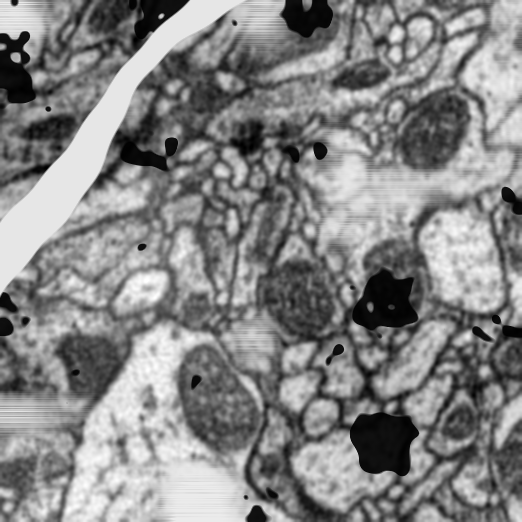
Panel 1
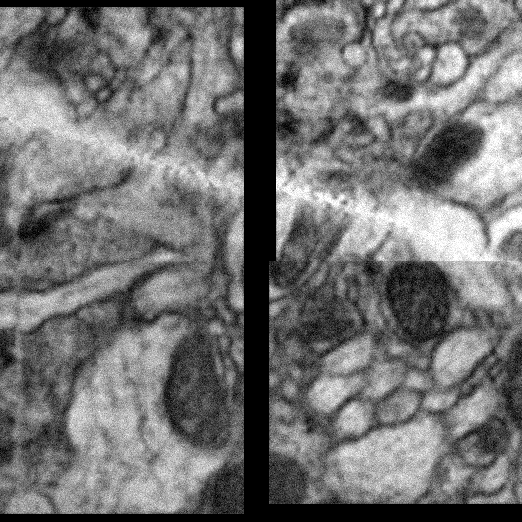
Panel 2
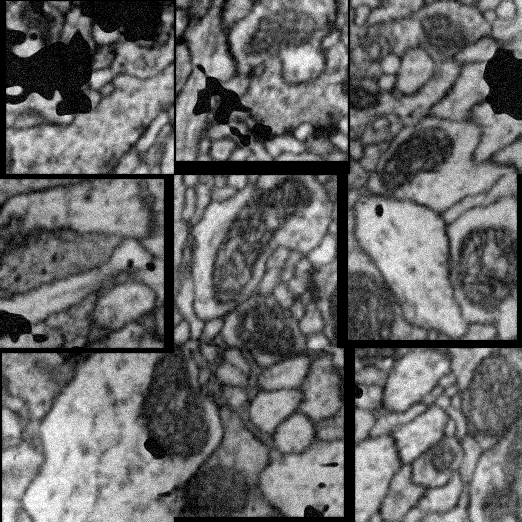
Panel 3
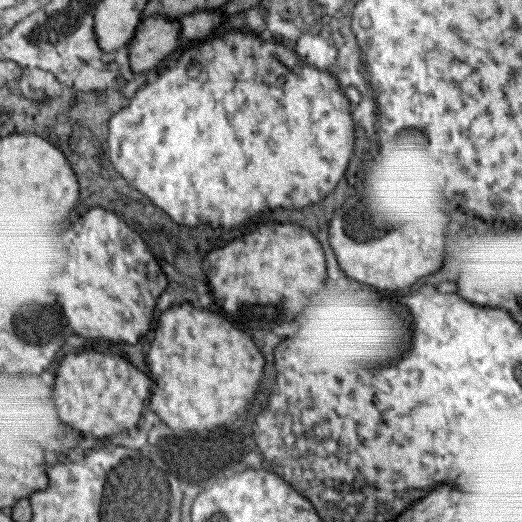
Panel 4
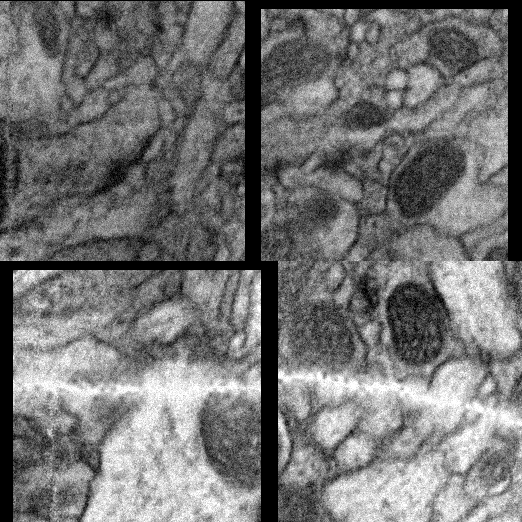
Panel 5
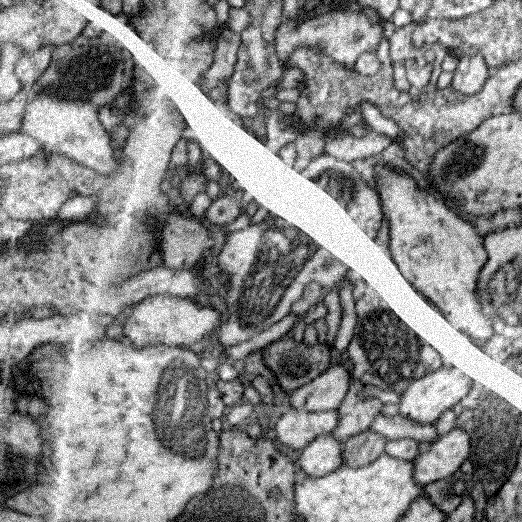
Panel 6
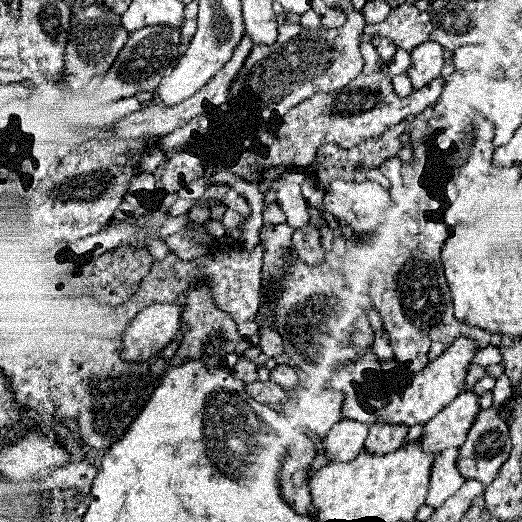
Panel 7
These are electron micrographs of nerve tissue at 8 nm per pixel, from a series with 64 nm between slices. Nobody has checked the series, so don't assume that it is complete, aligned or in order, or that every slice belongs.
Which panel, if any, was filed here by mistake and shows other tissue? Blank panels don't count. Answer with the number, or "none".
4

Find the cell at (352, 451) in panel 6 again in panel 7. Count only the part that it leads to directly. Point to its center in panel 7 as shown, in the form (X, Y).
(383, 438)

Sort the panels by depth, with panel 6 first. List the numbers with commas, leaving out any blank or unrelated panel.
6, 2, 3, 5, 1, 7

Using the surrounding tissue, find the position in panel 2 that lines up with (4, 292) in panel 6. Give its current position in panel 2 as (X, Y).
(10, 267)

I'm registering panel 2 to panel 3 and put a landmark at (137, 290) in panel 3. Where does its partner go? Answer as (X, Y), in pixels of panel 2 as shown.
(169, 280)

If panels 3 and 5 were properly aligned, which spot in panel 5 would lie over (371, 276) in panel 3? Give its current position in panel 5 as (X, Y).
(423, 289)

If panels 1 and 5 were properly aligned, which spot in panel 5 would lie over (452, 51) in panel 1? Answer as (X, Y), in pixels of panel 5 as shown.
(454, 105)

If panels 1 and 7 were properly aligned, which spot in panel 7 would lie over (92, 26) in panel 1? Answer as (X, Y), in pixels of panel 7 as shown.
(122, 75)

